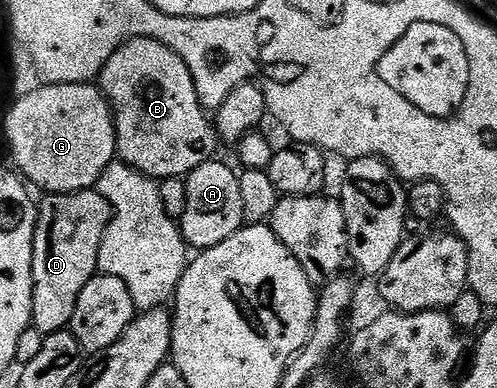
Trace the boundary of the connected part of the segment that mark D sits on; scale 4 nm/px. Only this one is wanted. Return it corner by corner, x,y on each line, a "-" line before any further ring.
97,190
60,192
46,199
38,205
35,221
31,322
37,331
50,334
70,325
81,290
97,275
101,242
111,221
111,204

